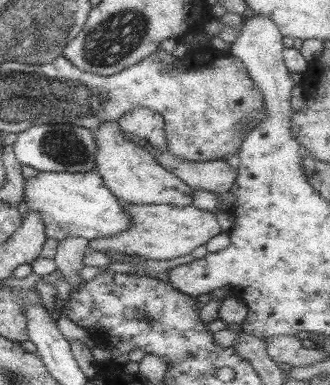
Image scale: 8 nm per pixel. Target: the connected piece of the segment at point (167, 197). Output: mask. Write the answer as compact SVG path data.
M116 121L102 122L94 130L96 141L96 169L103 178L104 184L112 194L122 203L130 204L174 204L174 206L188 206L192 204L194 189L182 181L174 173L160 166L153 153L148 153L140 145L125 138L124 133Z

